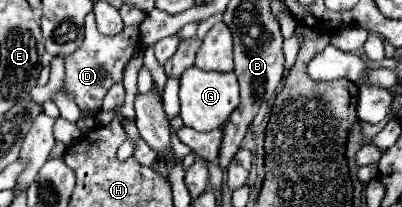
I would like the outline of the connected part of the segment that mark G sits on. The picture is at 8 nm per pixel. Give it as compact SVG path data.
M197 66L187 68L179 78L179 98L181 98L181 120L185 126L199 132L221 128L225 118L237 108L239 84L233 72L205 72Z

